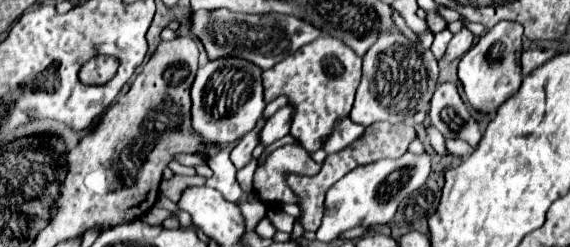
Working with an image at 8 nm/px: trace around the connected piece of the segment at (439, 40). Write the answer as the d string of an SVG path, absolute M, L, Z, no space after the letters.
M442 31L442 33L434 35L434 43L432 43L430 51L434 53L436 61L440 61L440 59L442 59L442 55L444 55L446 45L448 45L448 41L450 41L450 39L452 39L452 33L450 33L450 31Z

